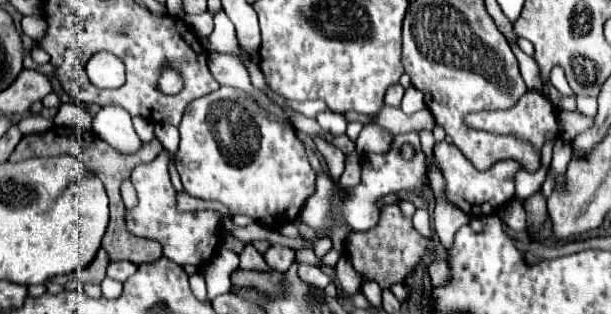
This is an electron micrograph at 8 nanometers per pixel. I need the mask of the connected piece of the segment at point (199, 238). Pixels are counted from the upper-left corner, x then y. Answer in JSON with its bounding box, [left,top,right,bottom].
[125,151,221,265]

